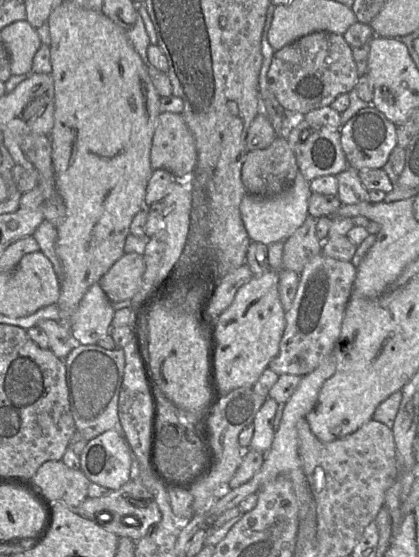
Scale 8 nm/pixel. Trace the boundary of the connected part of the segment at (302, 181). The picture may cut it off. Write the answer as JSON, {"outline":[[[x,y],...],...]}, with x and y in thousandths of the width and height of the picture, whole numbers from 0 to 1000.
{"outline":[[[716,307],[695,334],[663,350],[618,354],[587,346],[573,366],[573,382],[597,431],[635,442],[654,434],[678,434],[737,388],[735,370],[742,350],[740,330]]]}

